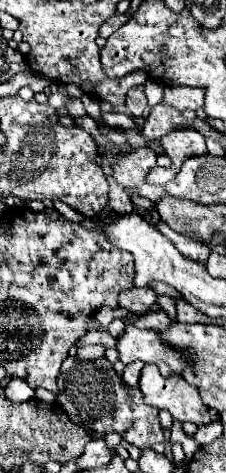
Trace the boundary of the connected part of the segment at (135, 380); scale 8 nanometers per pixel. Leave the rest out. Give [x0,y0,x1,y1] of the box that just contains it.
[123,361,145,387]

